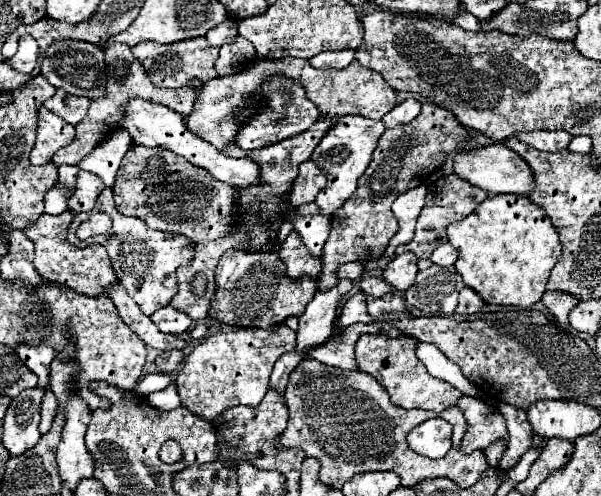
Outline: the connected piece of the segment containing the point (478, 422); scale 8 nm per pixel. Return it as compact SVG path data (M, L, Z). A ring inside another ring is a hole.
M461 397L457 407L461 407L469 429L461 441L461 451L471 453L475 449L485 449L499 437L507 437L505 419L495 405L489 405L475 397Z

